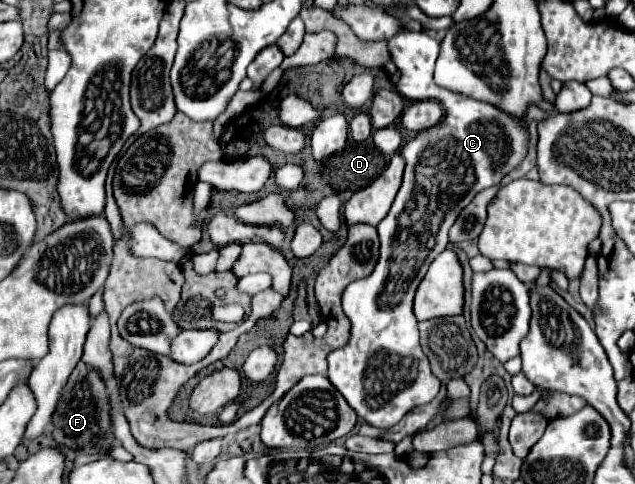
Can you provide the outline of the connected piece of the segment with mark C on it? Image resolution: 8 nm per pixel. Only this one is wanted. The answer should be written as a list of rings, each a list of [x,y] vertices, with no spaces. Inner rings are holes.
[[[401,31],[399,35],[389,39],[389,49],[397,69],[401,71],[401,81],[395,85],[397,93],[401,93],[401,89],[411,89],[409,93],[411,101],[435,99],[443,105],[445,117],[441,119],[441,123],[421,131],[401,149],[401,155],[407,161],[403,185],[393,201],[389,215],[377,225],[381,239],[379,265],[375,267],[371,277],[353,281],[343,291],[343,311],[351,319],[351,341],[347,347],[329,353],[329,379],[333,381],[333,385],[355,409],[359,419],[381,429],[397,425],[413,407],[429,403],[433,395],[439,393],[441,383],[431,373],[429,361],[421,351],[417,319],[413,313],[413,299],[421,279],[425,277],[433,259],[447,247],[449,227],[455,223],[463,207],[467,207],[467,203],[479,191],[499,185],[501,179],[527,157],[529,149],[529,127],[525,117],[511,117],[509,113],[501,111],[499,107],[487,101],[479,101],[469,95],[449,91],[433,81],[435,61],[441,49],[433,37],[425,33]]]

